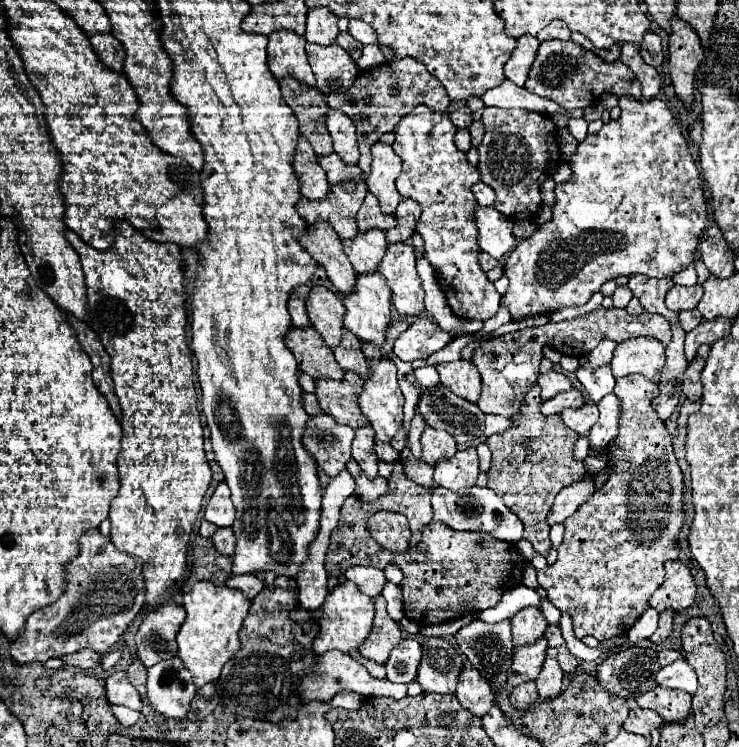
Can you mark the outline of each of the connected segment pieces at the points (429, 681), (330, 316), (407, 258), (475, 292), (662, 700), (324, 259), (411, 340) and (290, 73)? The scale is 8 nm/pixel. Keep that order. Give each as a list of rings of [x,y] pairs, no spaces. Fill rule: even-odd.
[[[454,635],[430,637],[422,645],[422,661],[416,681],[426,693],[454,693],[464,669],[464,659]]]
[[[312,287],[308,299],[308,317],[312,327],[322,335],[326,345],[338,347],[342,343],[342,317],[346,315],[346,307],[342,299],[328,291],[326,287]]]
[[[388,245],[378,271],[386,277],[388,287],[392,289],[392,303],[402,317],[420,317],[426,313],[424,289],[416,273],[416,257],[412,245]]]
[[[418,105],[410,115],[402,117],[402,121],[394,129],[394,153],[400,155],[402,159],[402,173],[396,179],[396,189],[400,191],[402,197],[414,199],[422,207],[420,221],[416,225],[416,233],[422,235],[424,239],[424,257],[430,261],[434,267],[436,279],[440,289],[446,295],[446,301],[454,315],[462,319],[480,319],[486,321],[496,315],[500,307],[500,293],[496,291],[494,283],[486,277],[478,263],[478,225],[474,221],[474,209],[478,207],[472,195],[472,185],[480,181],[480,173],[474,165],[466,161],[466,153],[456,147],[454,135],[456,135],[456,125],[450,121],[446,113],[434,113],[426,105]]]
[[[654,687],[652,691],[638,695],[636,703],[656,711],[664,723],[682,723],[692,713],[692,697],[688,693],[666,687]]]
[[[328,223],[310,225],[308,237],[302,239],[302,245],[326,269],[328,279],[342,295],[354,291],[356,273],[342,249],[342,241],[340,241],[338,233]]]
[[[420,317],[414,321],[394,343],[394,355],[402,361],[416,361],[426,359],[432,353],[440,351],[446,343],[450,343],[454,337],[446,331],[442,331],[432,319]]]
[[[276,31],[268,39],[268,67],[272,75],[278,81],[294,77],[308,87],[316,87],[316,79],[306,57],[306,37],[290,31]]]

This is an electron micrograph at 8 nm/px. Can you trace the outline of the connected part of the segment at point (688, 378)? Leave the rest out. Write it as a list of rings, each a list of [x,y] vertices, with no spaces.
[[[702,345],[694,357],[694,361],[688,365],[688,369],[684,371],[684,379],[682,379],[682,393],[690,399],[690,401],[700,401],[702,395],[702,383],[700,383],[700,373],[704,369],[706,357],[710,353],[708,345]]]

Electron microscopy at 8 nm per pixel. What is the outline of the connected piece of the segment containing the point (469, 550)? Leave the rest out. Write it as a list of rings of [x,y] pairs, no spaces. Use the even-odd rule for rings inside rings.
[[[378,511],[368,521],[368,531],[394,553],[394,565],[404,573],[400,583],[404,593],[404,615],[420,627],[436,625],[444,621],[444,615],[464,615],[494,607],[506,589],[522,585],[524,559],[516,545],[498,541],[488,533],[452,531],[444,523],[428,523],[422,529],[418,547],[410,547],[412,531],[408,519],[402,513]]]

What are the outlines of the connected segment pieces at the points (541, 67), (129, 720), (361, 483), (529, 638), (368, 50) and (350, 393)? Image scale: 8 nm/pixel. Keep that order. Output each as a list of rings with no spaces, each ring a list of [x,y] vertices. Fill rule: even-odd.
[[[550,39],[542,41],[538,55],[530,67],[526,85],[530,93],[536,93],[540,97],[548,97],[562,105],[564,109],[586,109],[590,105],[596,105],[600,95],[604,93],[614,93],[618,97],[622,95],[632,95],[634,99],[642,99],[640,93],[640,81],[634,77],[628,65],[622,61],[606,63],[592,51],[586,51],[574,41],[560,41],[560,39]]]
[[[112,707],[112,711],[114,711],[116,719],[118,719],[122,725],[126,725],[126,727],[132,725],[132,723],[136,723],[138,717],[140,717],[138,711],[130,711],[130,709],[126,709],[126,707]]]
[[[364,473],[356,479],[356,495],[362,497],[364,501],[374,501],[378,499],[382,493],[386,493],[388,489],[388,481],[384,477],[376,477],[374,481],[368,479]]]
[[[526,607],[512,617],[512,643],[514,647],[532,645],[544,635],[548,623],[538,607]]]
[[[366,45],[364,49],[362,49],[362,57],[356,61],[356,65],[362,69],[362,71],[366,71],[366,69],[372,69],[372,67],[376,67],[376,65],[382,65],[386,59],[384,59],[384,55],[380,53],[380,47],[378,45]]]
[[[347,371],[342,381],[318,379],[316,397],[326,415],[334,417],[340,425],[350,425],[360,429],[368,423],[358,405],[358,395],[362,393],[362,379],[357,374]]]

